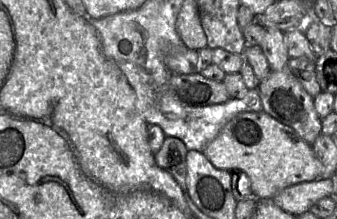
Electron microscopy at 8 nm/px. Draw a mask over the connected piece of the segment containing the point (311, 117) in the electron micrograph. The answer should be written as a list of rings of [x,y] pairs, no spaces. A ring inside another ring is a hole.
[[[285,68],[281,71],[271,70],[268,76],[260,81],[258,92],[261,98],[262,111],[281,124],[293,129],[309,145],[321,134],[321,120],[314,108],[314,102],[297,78]]]

